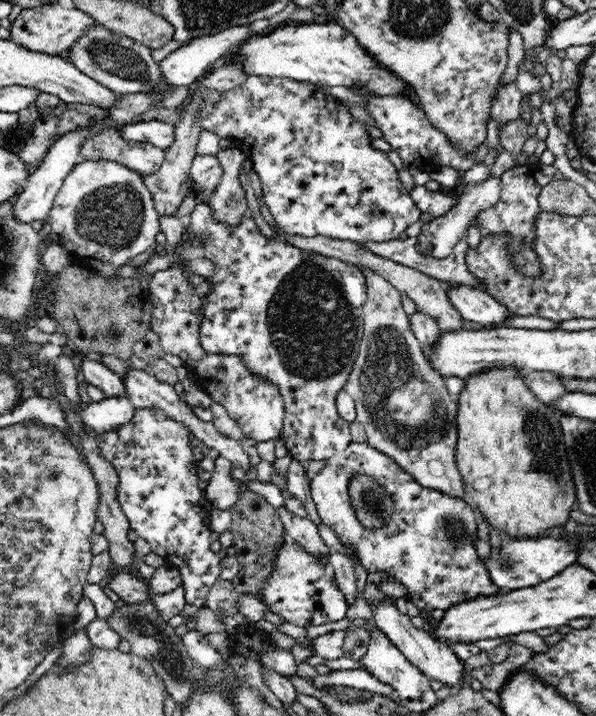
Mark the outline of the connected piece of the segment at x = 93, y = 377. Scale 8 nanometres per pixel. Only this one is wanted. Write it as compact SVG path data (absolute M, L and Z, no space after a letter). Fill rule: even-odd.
M88 355L83 357L79 367L85 374L85 381L100 389L105 397L127 397L122 378L96 357Z

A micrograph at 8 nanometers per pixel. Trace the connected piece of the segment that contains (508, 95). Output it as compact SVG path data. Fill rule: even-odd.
M515 82L510 84L497 85L491 102L491 117L499 129L506 127L508 122L514 122L521 118L520 101L522 93L518 90Z

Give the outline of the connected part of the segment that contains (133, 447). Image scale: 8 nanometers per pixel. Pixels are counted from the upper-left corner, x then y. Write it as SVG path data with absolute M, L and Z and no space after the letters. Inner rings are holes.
M137 409L132 421L122 426L116 433L98 435L98 448L101 456L110 462L120 477L116 492L119 495L120 507L128 517L131 529L151 546L151 552L161 556L165 563L170 562L179 570L181 585L184 587L186 604L199 608L206 606L210 587L218 582L220 560L217 547L211 539L210 510L213 506L205 497L203 483L195 473L193 465L199 463L190 446L190 433L178 421L174 421L158 409Z

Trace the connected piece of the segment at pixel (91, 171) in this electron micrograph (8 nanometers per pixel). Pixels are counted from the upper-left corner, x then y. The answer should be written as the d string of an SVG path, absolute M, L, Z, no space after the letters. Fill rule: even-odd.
M111 160L78 162L70 170L50 208L48 220L50 232L68 253L71 263L99 272L107 278L114 278L118 276L120 266L130 264L130 258L136 258L150 246L156 245L156 234L161 232L159 213L142 178L143 175L131 168Z

